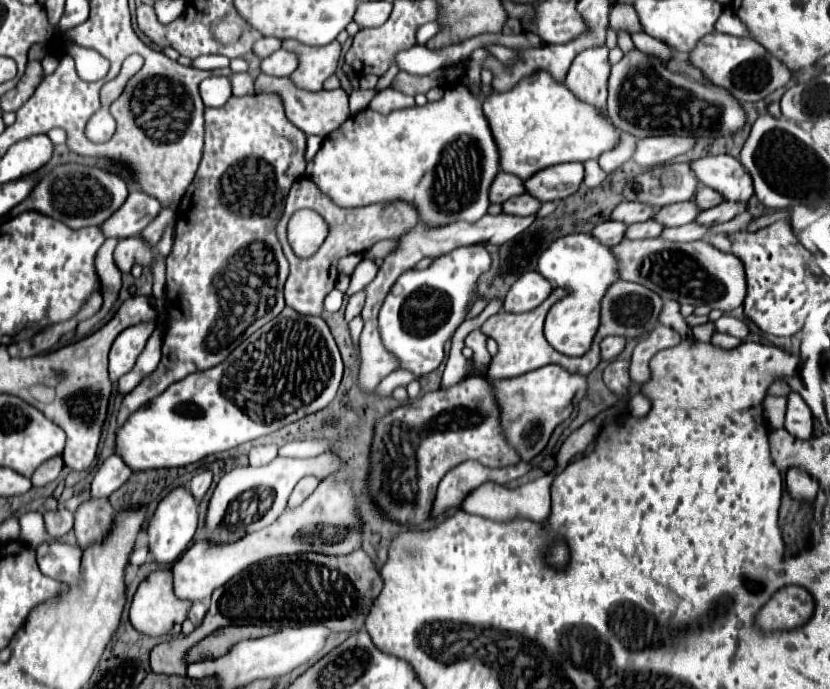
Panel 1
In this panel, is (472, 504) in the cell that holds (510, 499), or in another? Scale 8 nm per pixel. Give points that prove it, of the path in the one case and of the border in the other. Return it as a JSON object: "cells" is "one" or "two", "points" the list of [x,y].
{"cells":"one","points":[[491,499]]}

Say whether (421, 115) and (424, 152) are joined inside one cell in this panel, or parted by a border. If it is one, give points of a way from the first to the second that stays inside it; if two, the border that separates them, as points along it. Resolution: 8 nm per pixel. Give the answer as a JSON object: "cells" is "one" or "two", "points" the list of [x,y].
{"cells":"one","points":[[419,134]]}

